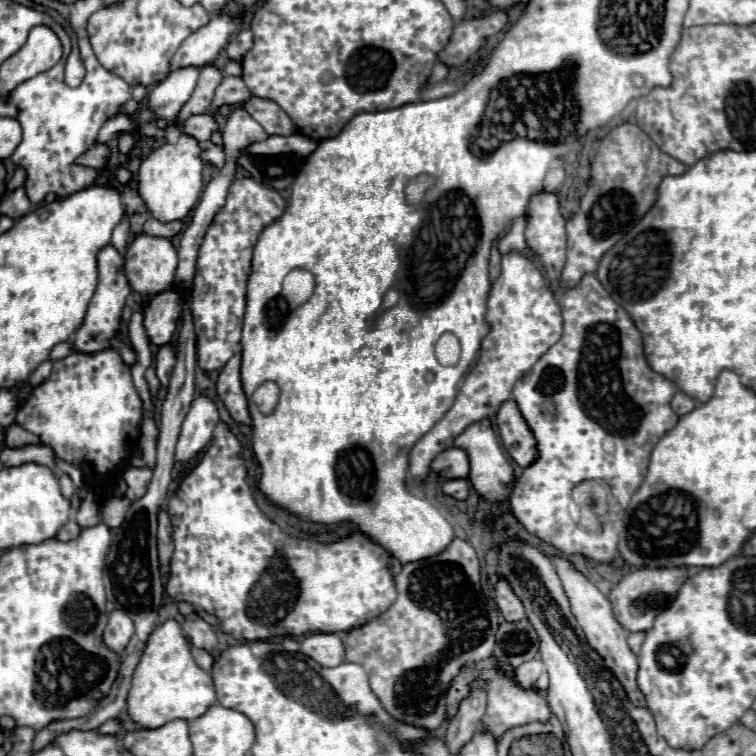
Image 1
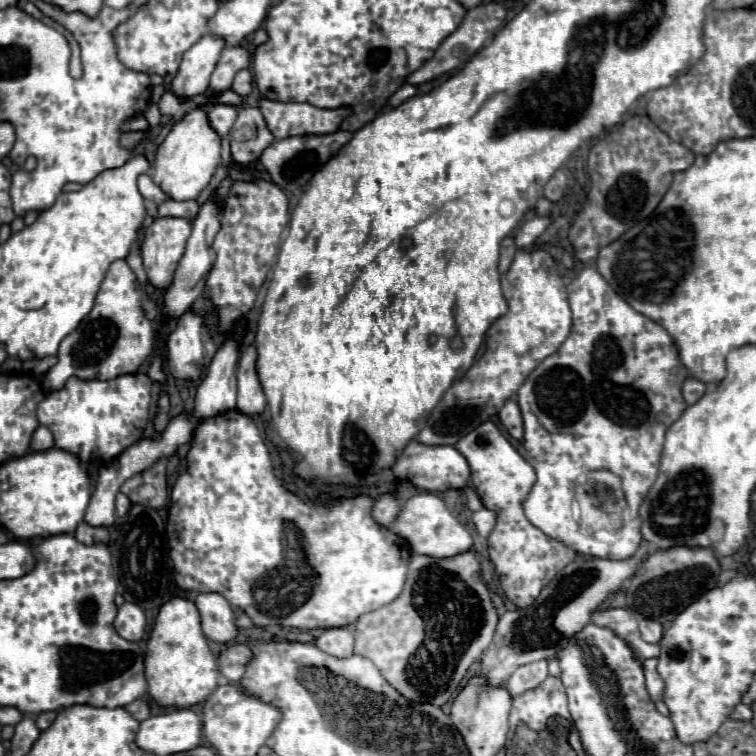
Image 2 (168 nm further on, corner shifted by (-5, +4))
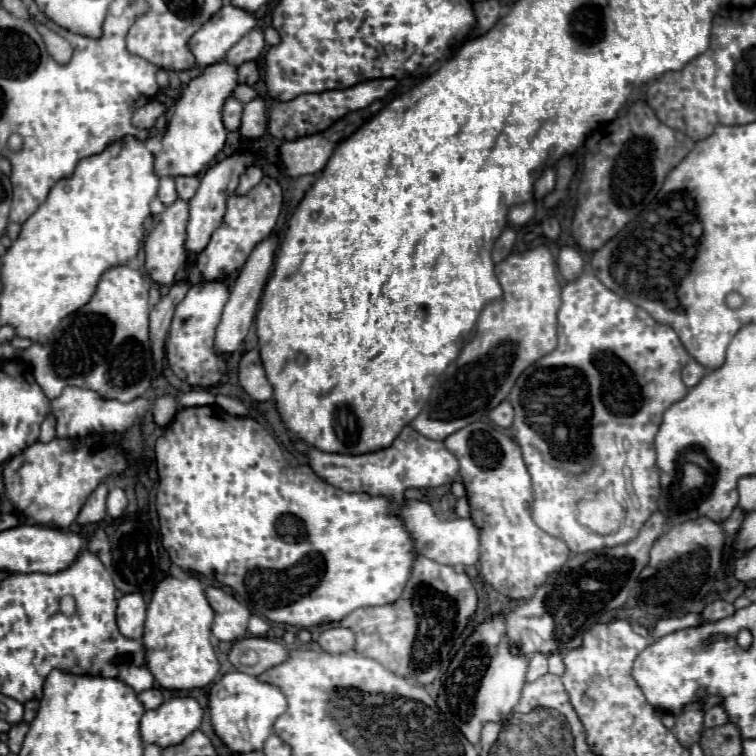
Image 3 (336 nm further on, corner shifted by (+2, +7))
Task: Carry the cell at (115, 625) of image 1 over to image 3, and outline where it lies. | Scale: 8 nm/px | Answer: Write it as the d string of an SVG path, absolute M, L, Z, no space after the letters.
M128 593L118 599L118 627L128 639L142 639L146 619L146 601L140 593Z

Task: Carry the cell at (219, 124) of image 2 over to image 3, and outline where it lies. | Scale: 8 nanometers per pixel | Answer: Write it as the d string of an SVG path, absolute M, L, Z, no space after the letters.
M230 97L224 105L224 125L228 131L236 131L242 123L242 111L244 111L244 105L236 99L236 97Z

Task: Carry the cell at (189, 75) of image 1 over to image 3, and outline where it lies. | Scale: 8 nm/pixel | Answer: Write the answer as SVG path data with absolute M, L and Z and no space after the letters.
M226 3L214 17L202 25L198 33L194 33L190 47L200 65L212 65L214 61L222 61L226 51L236 45L246 33L256 27L258 19L254 13L234 7Z

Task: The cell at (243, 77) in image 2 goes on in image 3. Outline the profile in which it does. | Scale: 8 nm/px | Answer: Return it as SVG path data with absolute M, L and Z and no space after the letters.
M246 61L244 65L238 67L238 77L240 77L240 83L246 83L246 85L256 85L256 81L260 79L260 67L256 61Z

